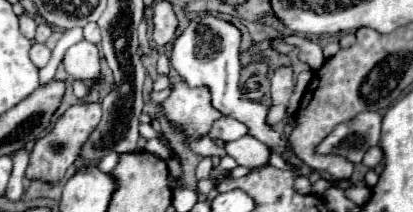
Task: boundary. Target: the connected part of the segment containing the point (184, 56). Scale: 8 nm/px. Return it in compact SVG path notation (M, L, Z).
M202 16L194 18L188 28L182 30L182 34L176 38L170 57L172 68L178 76L186 80L190 86L206 86L210 88L210 102L218 112L224 116L230 116L234 120L240 120L250 128L250 134L264 142L266 146L272 146L274 150L280 146L280 152L284 150L284 144L280 144L278 134L266 126L266 114L268 108L260 102L244 100L240 92L240 30L232 26L230 22L218 20L214 16Z

